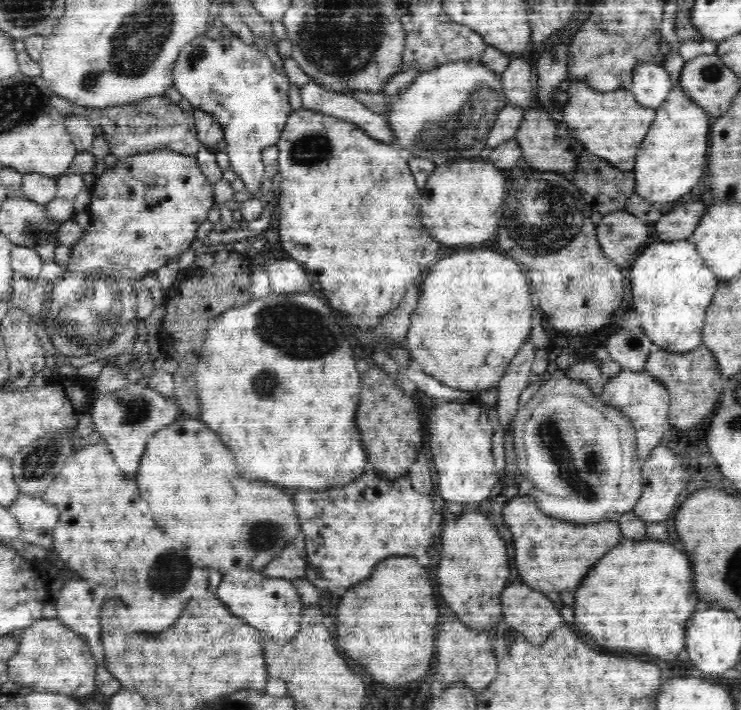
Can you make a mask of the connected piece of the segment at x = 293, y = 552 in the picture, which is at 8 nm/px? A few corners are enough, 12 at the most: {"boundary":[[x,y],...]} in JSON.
{"boundary":[[302,532],[260,573],[305,578],[308,562]]}

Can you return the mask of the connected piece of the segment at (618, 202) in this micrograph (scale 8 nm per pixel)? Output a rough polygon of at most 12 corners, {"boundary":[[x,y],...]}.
{"boundary":[[592,152],[568,176],[604,216],[624,210],[656,222],[660,204],[634,192],[635,174]]}

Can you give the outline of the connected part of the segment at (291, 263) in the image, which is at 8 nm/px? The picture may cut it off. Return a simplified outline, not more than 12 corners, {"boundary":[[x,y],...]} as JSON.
{"boundary":[[296,260],[266,267],[272,293],[304,292],[308,270]]}

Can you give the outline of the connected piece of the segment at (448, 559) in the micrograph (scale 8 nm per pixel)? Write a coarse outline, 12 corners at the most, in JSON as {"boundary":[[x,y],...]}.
{"boundary":[[484,512],[444,520],[438,588],[480,632],[504,620],[506,542]]}

